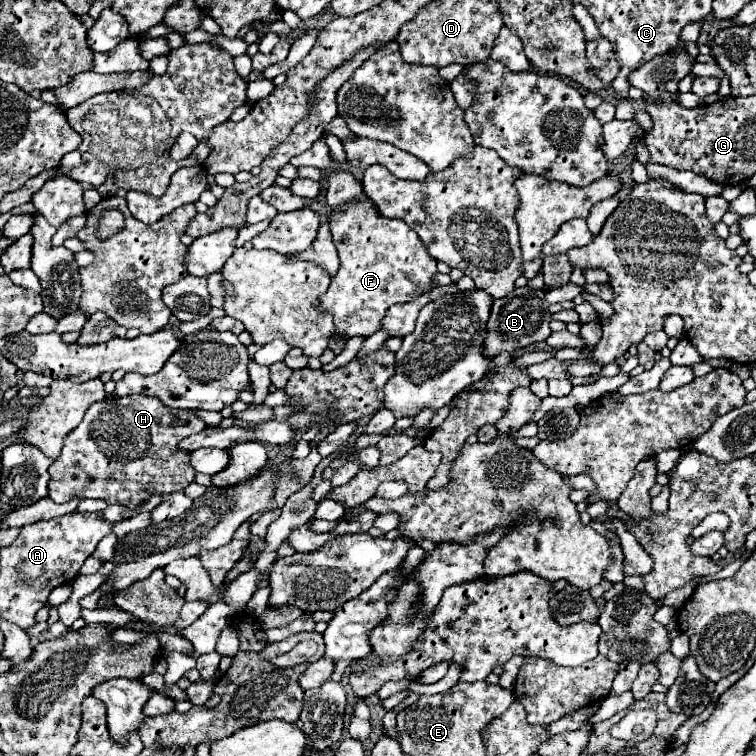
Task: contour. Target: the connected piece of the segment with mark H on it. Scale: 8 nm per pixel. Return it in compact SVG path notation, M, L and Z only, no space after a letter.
M107 396L101 402L89 406L81 424L67 434L61 456L49 468L49 498L57 504L71 500L71 496L79 498L103 498L109 504L125 504L129 508L147 500L147 494L141 494L143 488L151 488L155 494L173 494L183 490L193 482L195 470L189 464L189 452L179 452L175 444L179 440L201 432L205 422L199 420L191 410L173 410L167 408L159 398L151 396L123 396L113 398Z

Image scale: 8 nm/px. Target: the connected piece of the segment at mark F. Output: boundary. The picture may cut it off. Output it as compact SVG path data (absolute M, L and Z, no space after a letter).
M363 198L357 204L347 204L343 208L335 208L329 218L333 242L337 246L341 268L335 278L331 278L329 290L319 298L319 312L327 312L333 316L335 334L339 338L353 338L353 336L371 336L379 330L381 318L385 316L391 304L411 302L423 292L427 292L433 284L431 278L437 272L437 260L429 256L427 248L419 240L417 232L411 230L403 220L391 220L377 212L371 200Z

